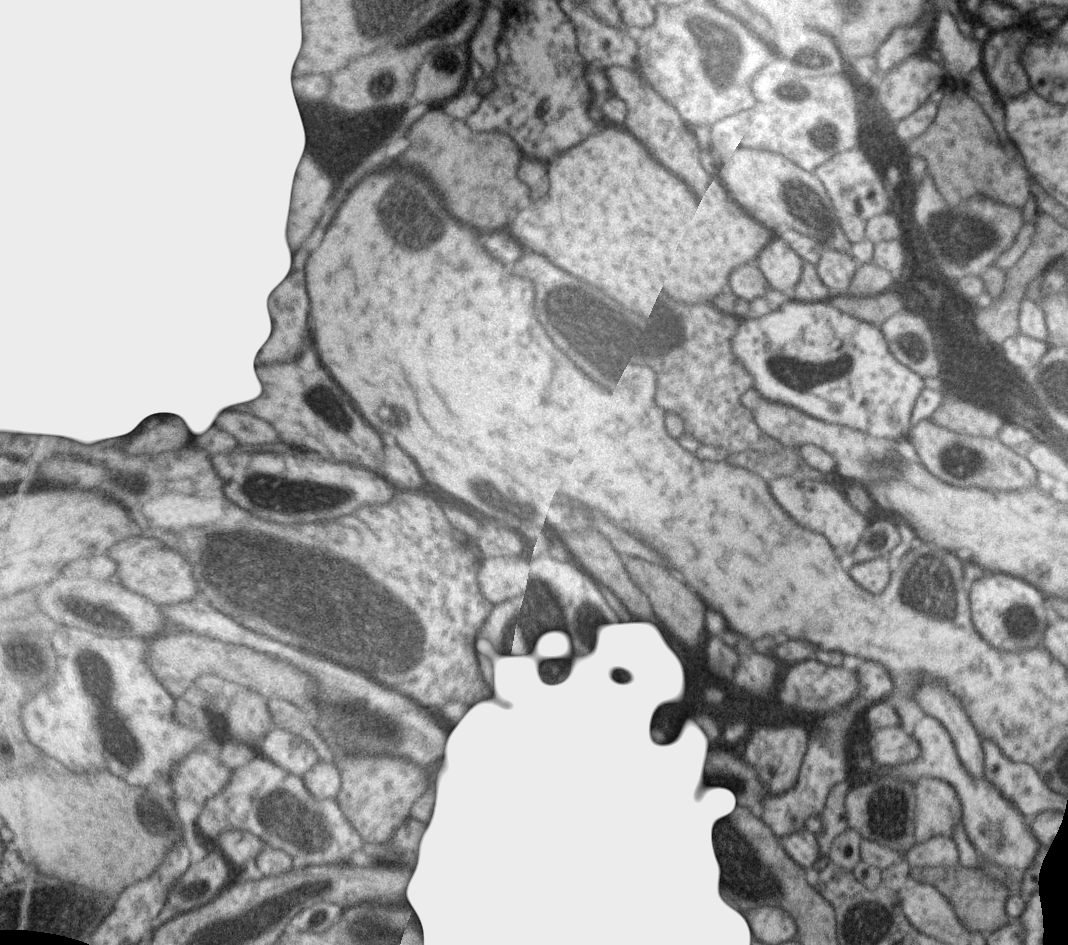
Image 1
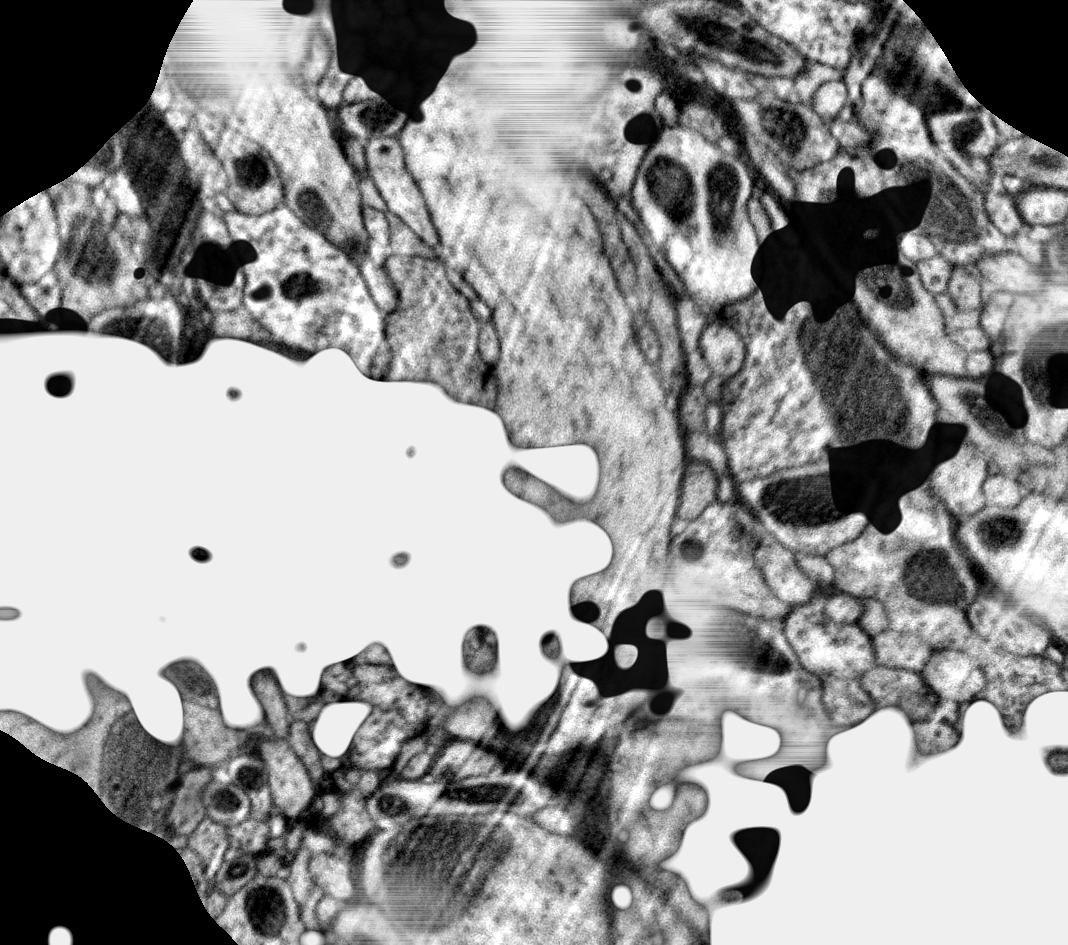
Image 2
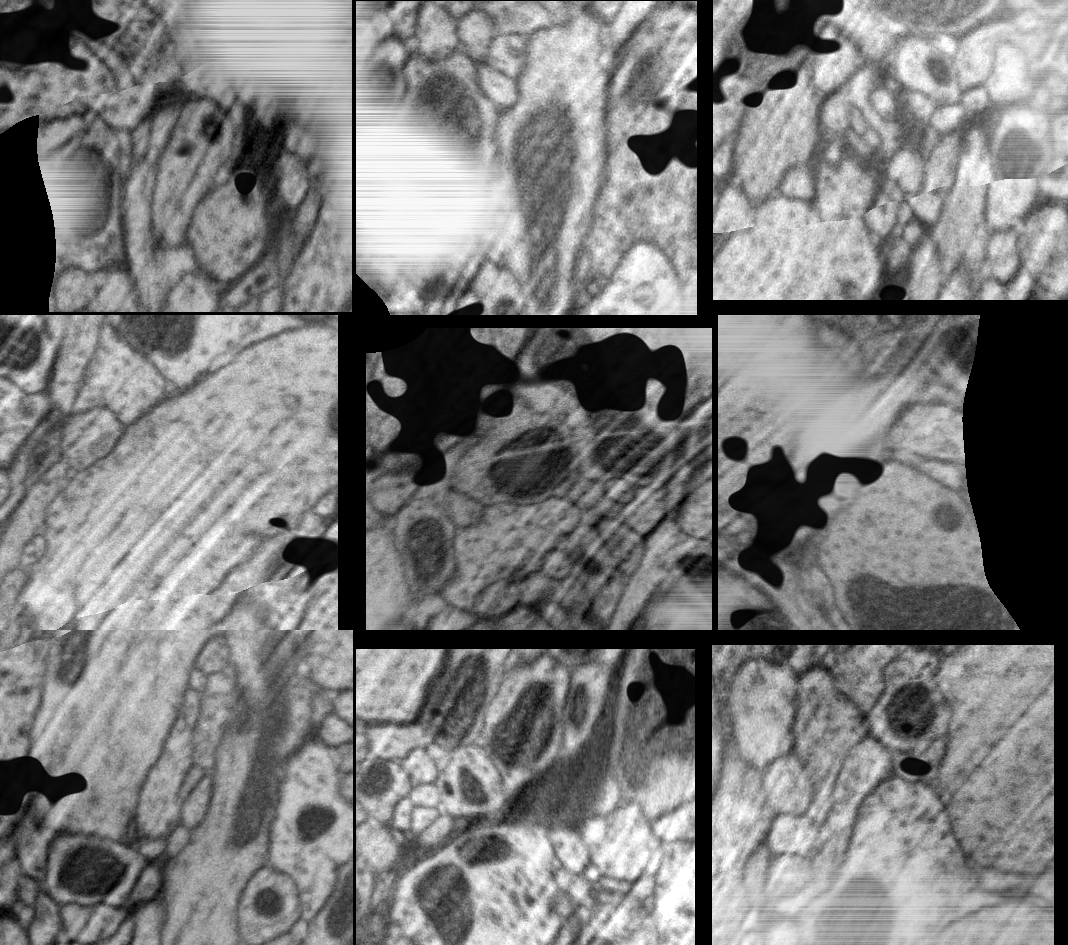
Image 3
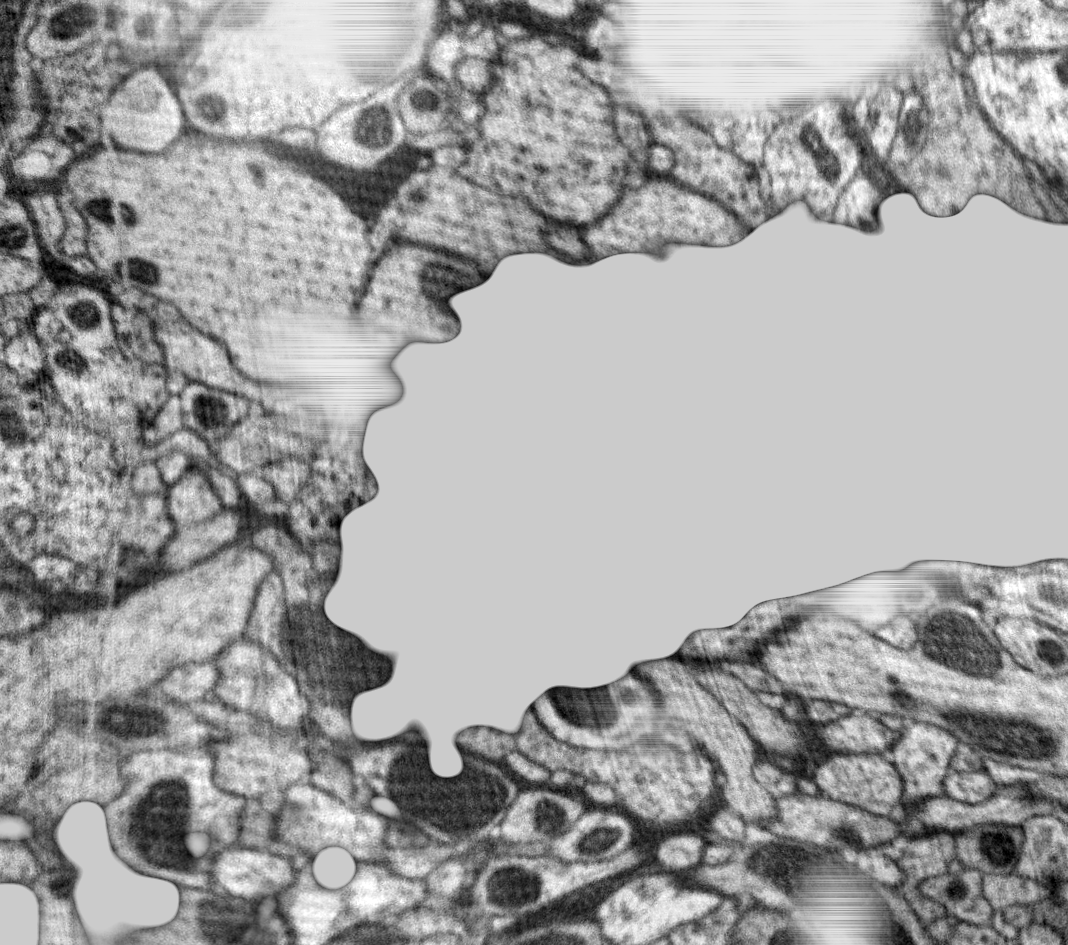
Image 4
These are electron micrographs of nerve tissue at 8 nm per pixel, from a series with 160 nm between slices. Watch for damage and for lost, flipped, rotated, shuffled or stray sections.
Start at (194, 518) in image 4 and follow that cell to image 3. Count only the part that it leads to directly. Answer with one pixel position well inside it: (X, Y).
(786, 787)

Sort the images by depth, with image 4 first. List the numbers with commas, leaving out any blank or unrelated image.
4, 1, 2, 3

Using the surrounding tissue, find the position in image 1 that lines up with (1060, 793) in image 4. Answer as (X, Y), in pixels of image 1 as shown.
(958, 756)

